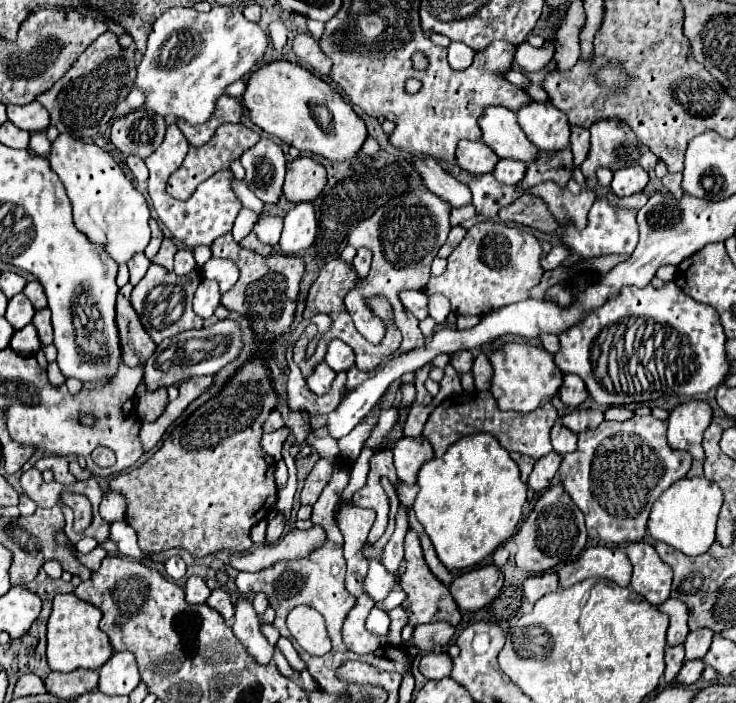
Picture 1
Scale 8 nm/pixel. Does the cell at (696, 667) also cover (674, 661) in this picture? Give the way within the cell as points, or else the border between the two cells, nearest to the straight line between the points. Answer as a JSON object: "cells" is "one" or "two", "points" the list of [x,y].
{"cells":"two","points":[[674,684],[676,675],[678,675],[678,673],[680,672],[680,669],[682,668],[682,665],[684,664],[685,660]]}

